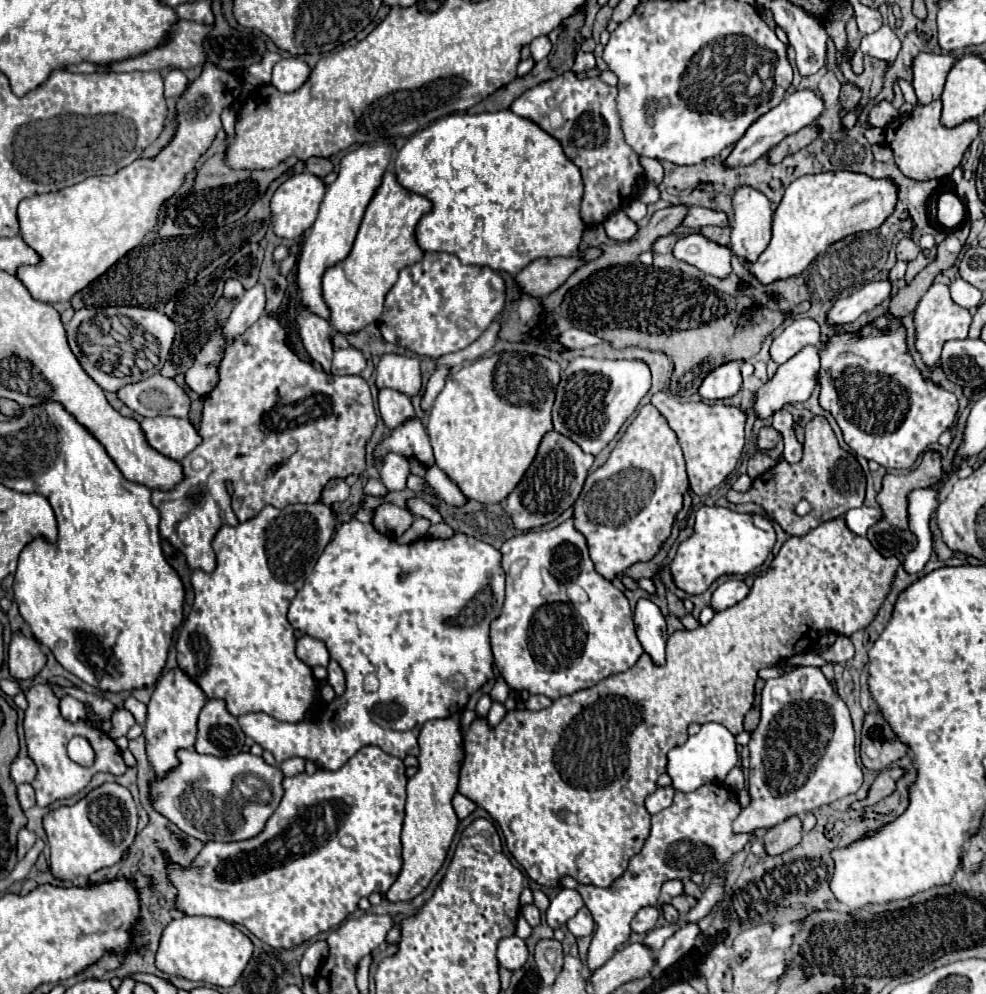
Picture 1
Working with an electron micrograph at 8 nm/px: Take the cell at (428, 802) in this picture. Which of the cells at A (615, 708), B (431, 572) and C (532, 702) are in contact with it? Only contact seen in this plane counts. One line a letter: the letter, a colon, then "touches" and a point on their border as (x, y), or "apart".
A: touches (462, 762)
B: touches (427, 721)
C: apart

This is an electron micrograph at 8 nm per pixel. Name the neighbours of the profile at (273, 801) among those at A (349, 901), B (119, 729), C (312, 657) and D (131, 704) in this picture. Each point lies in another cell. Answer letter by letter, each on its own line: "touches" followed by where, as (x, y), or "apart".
A: touches (264, 826)
B: apart
C: apart
D: apart

